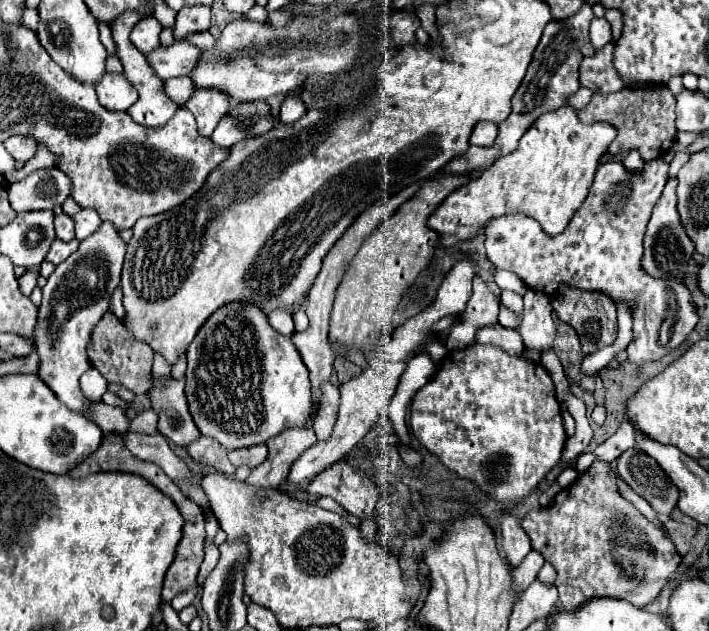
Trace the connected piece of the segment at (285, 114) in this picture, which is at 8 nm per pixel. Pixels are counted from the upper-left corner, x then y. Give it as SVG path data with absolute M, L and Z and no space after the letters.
M294 94L294 96L286 96L282 106L280 106L280 120L284 124L292 124L296 122L302 114L306 112L306 104L302 102L300 94Z

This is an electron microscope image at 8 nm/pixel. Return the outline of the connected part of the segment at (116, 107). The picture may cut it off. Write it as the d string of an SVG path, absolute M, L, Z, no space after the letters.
M106 74L100 86L96 86L96 94L100 104L112 112L126 112L138 100L136 88L132 88L124 74Z

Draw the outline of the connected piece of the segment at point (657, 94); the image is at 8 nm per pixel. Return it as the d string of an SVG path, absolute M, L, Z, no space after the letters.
M648 86L648 88L622 88L614 94L592 94L590 102L578 110L578 120L582 124L594 122L610 122L616 128L616 138L608 148L610 156L616 156L624 150L638 150L642 160L656 160L662 158L670 146L674 144L674 108L676 98L666 86Z

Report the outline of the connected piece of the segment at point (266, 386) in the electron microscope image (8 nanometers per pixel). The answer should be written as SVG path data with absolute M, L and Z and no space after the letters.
M246 302L234 306L222 306L208 318L188 348L188 372L186 372L186 398L194 424L204 436L214 438L226 450L248 448L254 444L266 444L278 436L284 428L304 426L312 410L312 394L308 370L300 362L288 336L280 336L264 318L262 310Z

